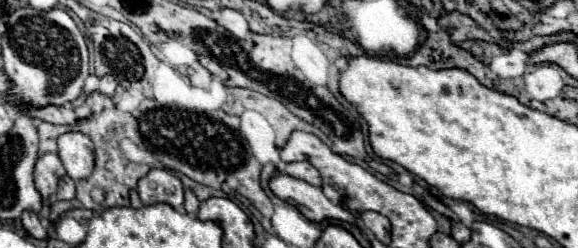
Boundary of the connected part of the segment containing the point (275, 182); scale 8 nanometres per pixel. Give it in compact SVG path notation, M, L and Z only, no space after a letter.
M276 172L270 178L270 190L284 202L294 204L308 220L312 222L322 222L326 218L334 220L344 220L344 222L354 222L354 216L344 210L342 206L332 204L324 194L322 188L316 188L312 184L306 184L304 180L298 180L294 176Z

